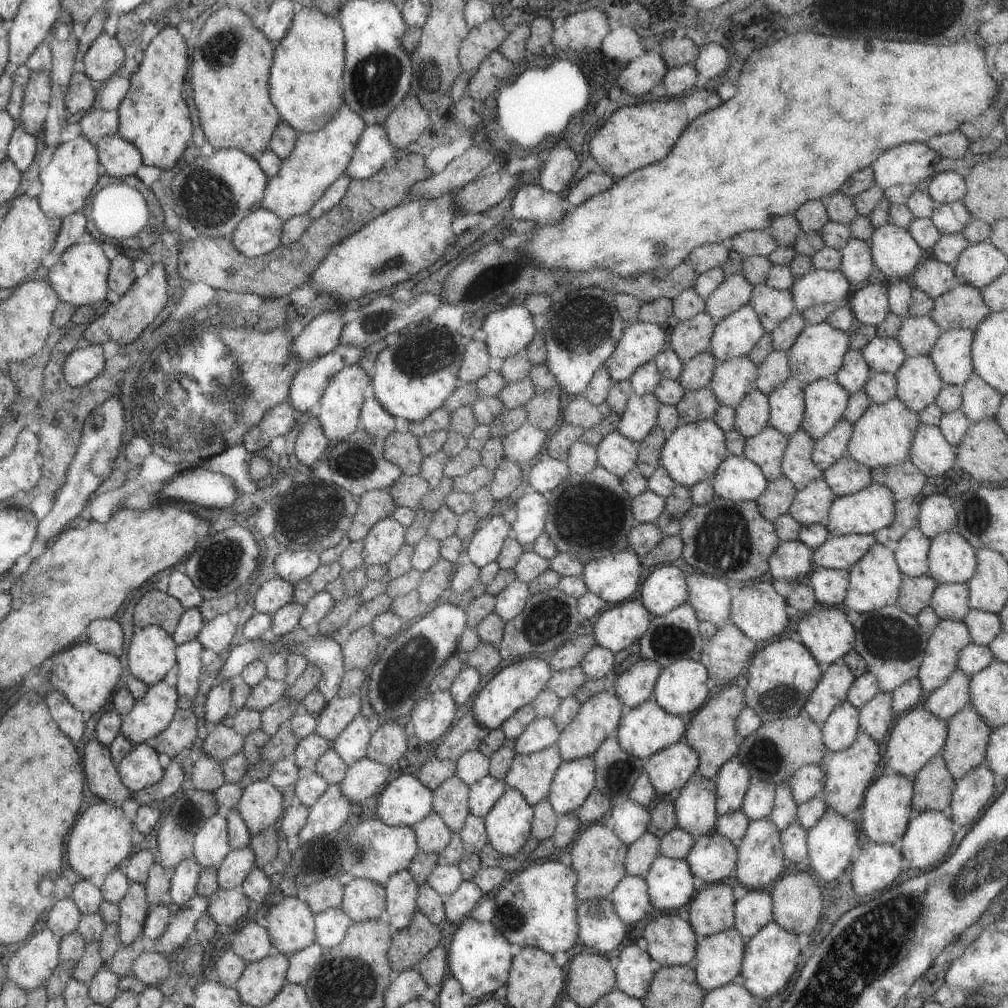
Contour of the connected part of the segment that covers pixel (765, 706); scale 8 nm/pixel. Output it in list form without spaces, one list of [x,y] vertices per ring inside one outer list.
[[[789,635],[779,636],[755,651],[746,664],[745,672],[745,707],[751,708],[763,723],[801,714],[807,696],[822,673],[807,648],[793,641]]]

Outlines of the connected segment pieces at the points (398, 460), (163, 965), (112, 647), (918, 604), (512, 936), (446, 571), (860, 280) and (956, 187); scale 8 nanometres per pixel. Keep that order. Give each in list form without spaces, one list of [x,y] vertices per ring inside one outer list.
[[[393,431],[381,442],[382,455],[387,462],[401,469],[404,475],[417,475],[422,454],[418,449],[418,438],[412,434]]]
[[[143,951],[133,961],[130,968],[130,974],[148,987],[155,987],[156,984],[165,980],[169,973],[170,966],[167,957],[155,951]]]
[[[107,618],[107,620],[92,620],[84,630],[88,643],[95,645],[100,651],[117,652],[123,644],[123,633],[119,624]]]
[[[926,574],[918,577],[903,577],[900,582],[899,596],[894,605],[911,616],[929,604],[932,592],[938,585],[936,580]]]
[[[560,861],[537,862],[527,865],[513,878],[502,884],[490,897],[497,906],[490,921],[509,943],[523,947],[537,947],[546,953],[566,951],[577,943],[577,919],[574,884],[577,875]]]
[[[438,557],[425,572],[421,573],[416,591],[423,604],[437,600],[437,597],[441,596],[444,590],[449,587],[448,582],[454,567],[449,561]]]
[[[851,237],[840,248],[839,270],[853,287],[858,287],[866,282],[872,266],[872,258],[868,241]]]
[[[955,171],[935,174],[927,184],[927,194],[936,205],[961,200],[964,192],[964,180]]]

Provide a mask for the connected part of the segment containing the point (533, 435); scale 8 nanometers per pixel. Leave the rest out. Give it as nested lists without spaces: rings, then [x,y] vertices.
[[[523,423],[519,428],[500,437],[503,458],[522,466],[535,458],[545,442],[546,433],[530,424]]]

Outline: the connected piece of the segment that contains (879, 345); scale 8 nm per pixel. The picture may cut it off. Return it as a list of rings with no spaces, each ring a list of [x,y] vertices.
[[[873,337],[863,348],[861,356],[873,373],[894,374],[906,359],[895,337]]]

